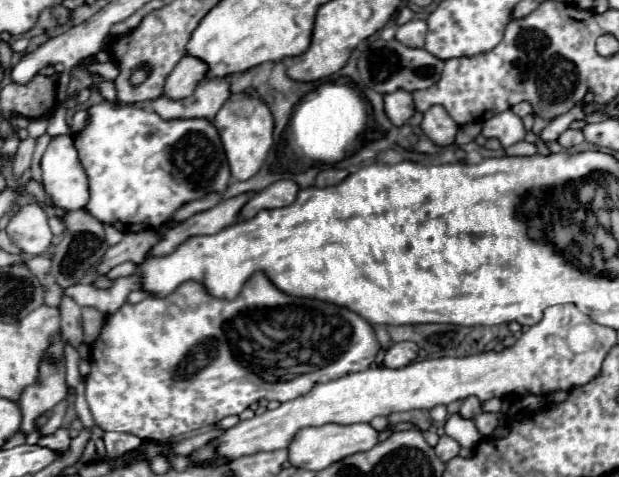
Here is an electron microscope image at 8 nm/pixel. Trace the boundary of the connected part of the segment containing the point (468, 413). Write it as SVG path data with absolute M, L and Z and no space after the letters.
M471 395L469 399L465 399L465 401L463 401L463 405L461 405L459 413L461 413L463 417L467 417L467 419L477 417L477 415L481 413L481 401L479 401L479 399L473 399L473 395Z

